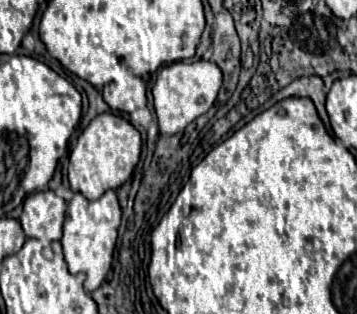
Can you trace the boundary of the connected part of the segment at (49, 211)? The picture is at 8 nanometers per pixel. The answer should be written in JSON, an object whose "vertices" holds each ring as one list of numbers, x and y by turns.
{"vertices":[[44,190,26,196,20,224,28,238,60,240,64,216,66,200,56,196,52,190]]}

